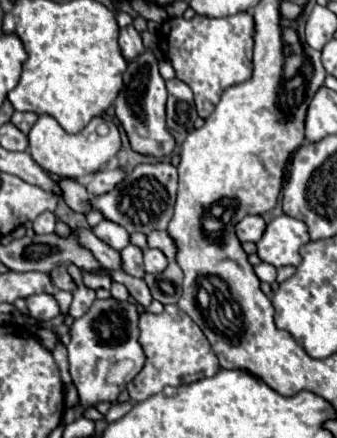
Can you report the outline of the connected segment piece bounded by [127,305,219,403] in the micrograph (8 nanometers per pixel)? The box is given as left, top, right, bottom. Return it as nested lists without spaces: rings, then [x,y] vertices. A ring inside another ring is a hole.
[[[167,305],[161,315],[153,315],[147,311],[143,313],[139,317],[139,343],[145,351],[145,365],[127,385],[133,403],[145,401],[167,385],[187,385],[205,377],[213,377],[219,371],[217,355],[211,349],[207,337],[177,305]]]

